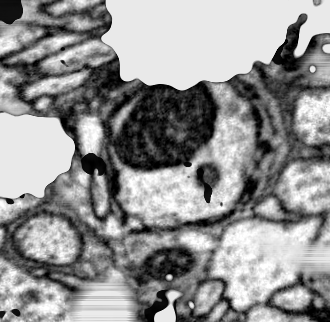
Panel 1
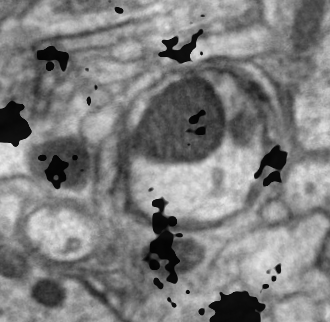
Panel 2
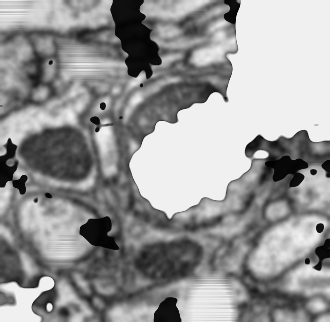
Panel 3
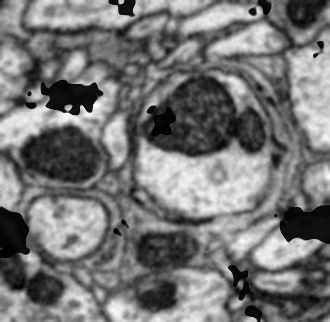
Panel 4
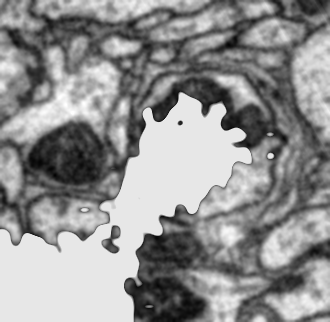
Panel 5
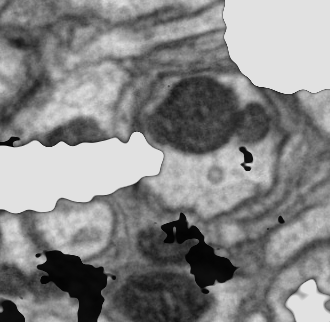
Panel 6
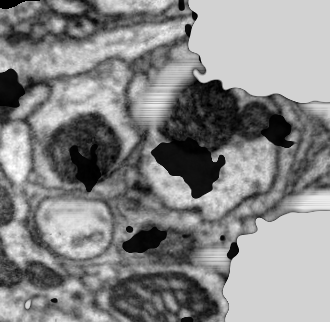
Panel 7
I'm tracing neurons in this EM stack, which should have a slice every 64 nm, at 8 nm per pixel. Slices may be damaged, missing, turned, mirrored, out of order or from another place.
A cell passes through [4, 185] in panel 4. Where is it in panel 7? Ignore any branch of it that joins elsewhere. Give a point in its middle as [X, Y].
[15, 157]

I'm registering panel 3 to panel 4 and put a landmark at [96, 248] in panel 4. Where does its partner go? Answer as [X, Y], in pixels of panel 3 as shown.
[93, 253]

